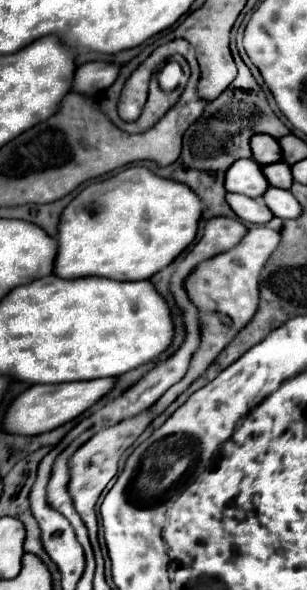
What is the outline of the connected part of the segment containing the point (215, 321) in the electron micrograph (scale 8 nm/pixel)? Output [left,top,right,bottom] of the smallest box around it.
[163,226,281,400]

